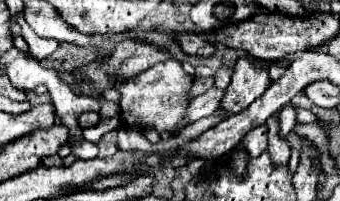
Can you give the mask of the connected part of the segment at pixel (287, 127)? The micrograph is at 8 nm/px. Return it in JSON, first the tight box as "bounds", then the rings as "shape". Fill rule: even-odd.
{"bounds":[279,105,295,137],"shape":[[[285,105],[279,111],[279,123],[281,123],[281,133],[283,137],[287,137],[287,133],[291,131],[291,127],[295,125],[295,109],[291,105]]]}

